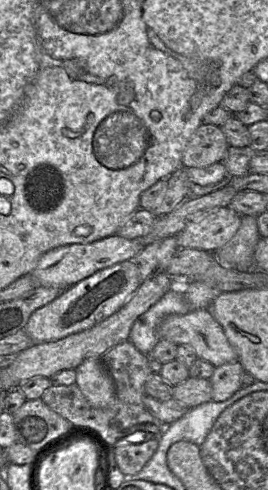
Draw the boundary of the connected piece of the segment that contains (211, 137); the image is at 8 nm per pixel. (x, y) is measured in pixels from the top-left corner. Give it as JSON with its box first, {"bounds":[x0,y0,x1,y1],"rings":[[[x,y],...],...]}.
{"bounds":[182,123,228,168],"rings":[[[202,123],[183,152],[182,166],[201,168],[221,162],[228,148],[226,136],[219,126]]]}

